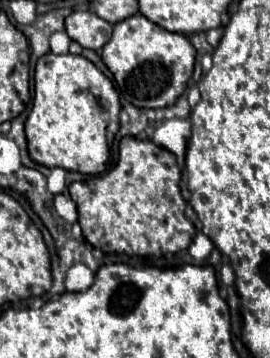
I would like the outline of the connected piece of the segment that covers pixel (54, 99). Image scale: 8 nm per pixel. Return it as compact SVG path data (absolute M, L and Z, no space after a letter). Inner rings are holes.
M44 54L34 70L34 104L26 118L28 154L34 162L80 174L98 175L106 170L108 140L106 128L120 112L118 94L112 82L86 58L76 54Z

